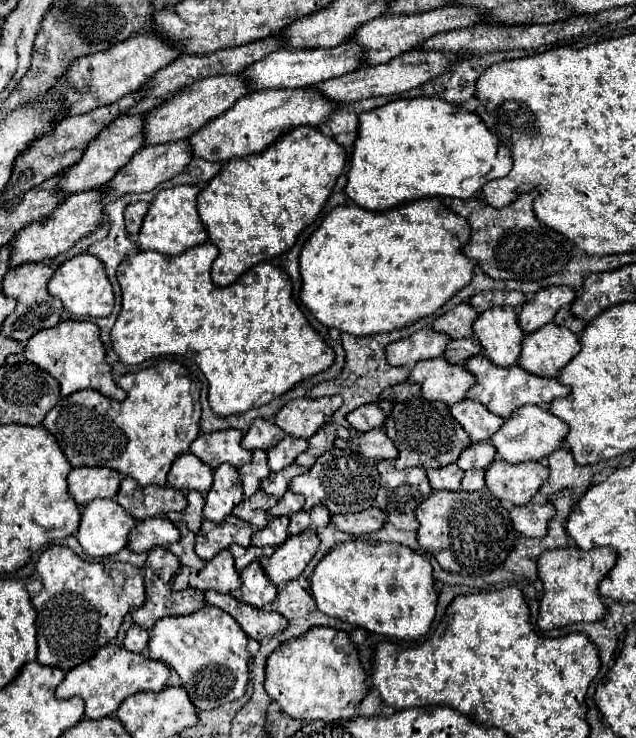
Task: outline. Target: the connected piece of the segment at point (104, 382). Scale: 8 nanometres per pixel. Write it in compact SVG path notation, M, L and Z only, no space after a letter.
M64 320L64 322L56 324L54 328L36 332L26 342L22 356L24 356L24 360L40 366L50 376L54 376L60 382L62 396L74 394L74 392L84 390L84 388L92 388L92 390L98 390L100 394L104 394L106 398L122 402L126 398L126 392L122 388L118 388L112 380L110 366L104 362L106 352L104 352L104 346L102 346L98 334L100 332L98 332L98 326L94 322Z

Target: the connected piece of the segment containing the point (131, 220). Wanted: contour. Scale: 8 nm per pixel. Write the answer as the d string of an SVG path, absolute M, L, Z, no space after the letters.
M134 202L126 208L124 216L126 216L126 228L128 228L130 234L138 234L140 226L142 226L142 220L148 212L148 206L150 206L148 202Z

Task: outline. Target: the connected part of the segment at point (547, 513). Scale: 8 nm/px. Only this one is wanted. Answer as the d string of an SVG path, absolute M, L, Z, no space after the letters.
M526 504L526 506L514 506L510 512L510 520L512 526L524 534L524 536L532 536L532 538L540 538L546 532L546 524L552 518L552 512L556 512L552 508L552 504Z

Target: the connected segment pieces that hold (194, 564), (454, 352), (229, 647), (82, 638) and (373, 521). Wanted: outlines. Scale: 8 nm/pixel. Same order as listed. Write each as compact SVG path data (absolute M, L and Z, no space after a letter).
M184 530L180 540L174 542L168 550L180 560L182 566L190 566L190 568L202 568L204 566L204 562L194 552L194 534L188 530Z
M468 336L468 338L460 338L460 340L450 340L448 348L444 352L444 358L452 364L464 364L464 360L468 360L470 356L476 356L476 354L482 354L482 348L476 338Z
M206 604L188 616L160 618L150 632L148 654L178 672L196 710L212 710L244 694L250 662L248 640L232 616Z
M50 546L40 554L36 572L44 588L34 594L38 628L38 662L64 672L90 660L116 638L124 616L144 604L144 580L130 564L86 562L70 548Z
M372 506L372 508L364 510L364 512L358 512L358 514L332 516L332 524L336 528L340 528L342 532L362 536L362 534L370 534L370 532L380 530L382 524L384 524L384 518L386 518L386 514Z

